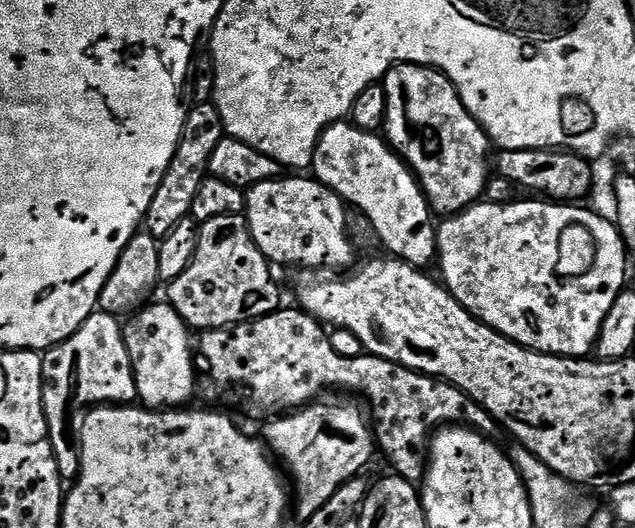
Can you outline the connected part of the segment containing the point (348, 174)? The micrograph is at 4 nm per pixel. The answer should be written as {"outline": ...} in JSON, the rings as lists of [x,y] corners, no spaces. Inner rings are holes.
{"outline":[[[348,120],[335,122],[318,140],[310,170],[316,181],[329,186],[353,211],[361,210],[368,217],[391,257],[417,268],[437,261],[434,211],[412,169],[379,133],[366,132]]]}

